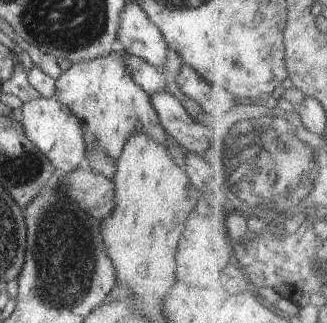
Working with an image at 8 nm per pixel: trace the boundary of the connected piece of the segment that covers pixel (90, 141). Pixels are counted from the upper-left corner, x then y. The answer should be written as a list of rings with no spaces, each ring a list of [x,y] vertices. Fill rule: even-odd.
[[[111,51],[106,57],[97,57],[91,62],[73,63],[56,80],[55,94],[55,98],[69,108],[80,122],[86,151],[98,149],[115,164],[132,134],[144,134],[165,148],[171,144],[149,94],[133,80],[122,54]]]

